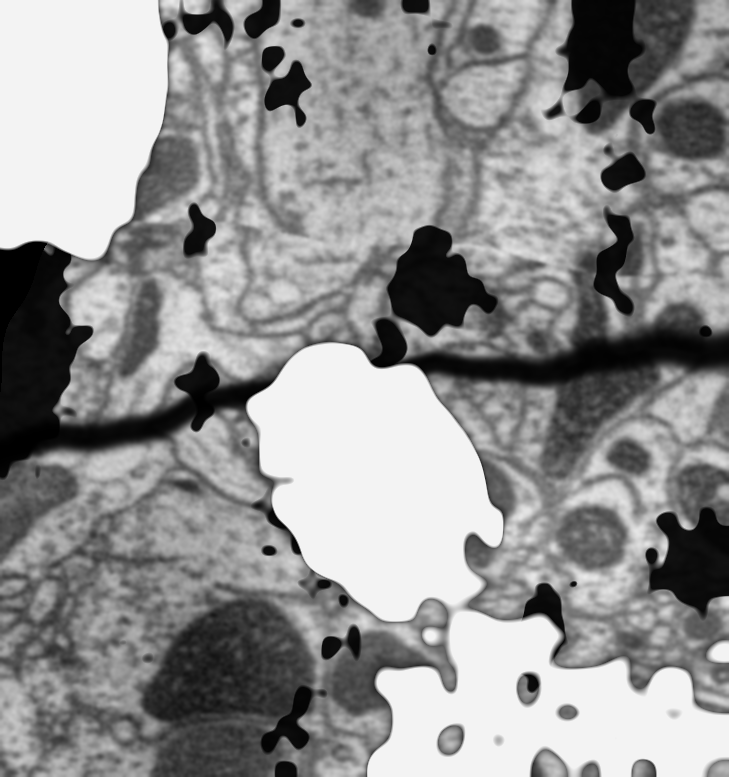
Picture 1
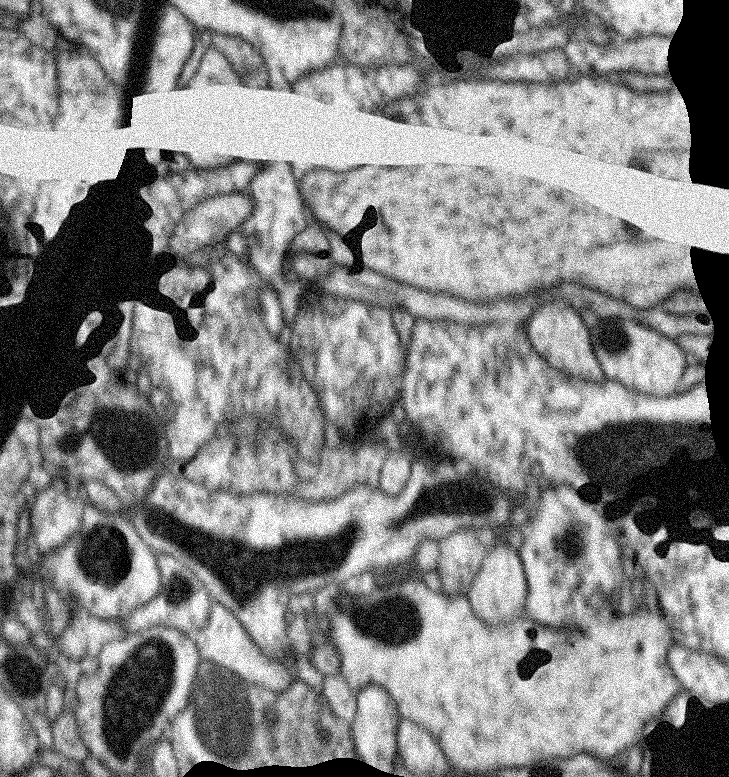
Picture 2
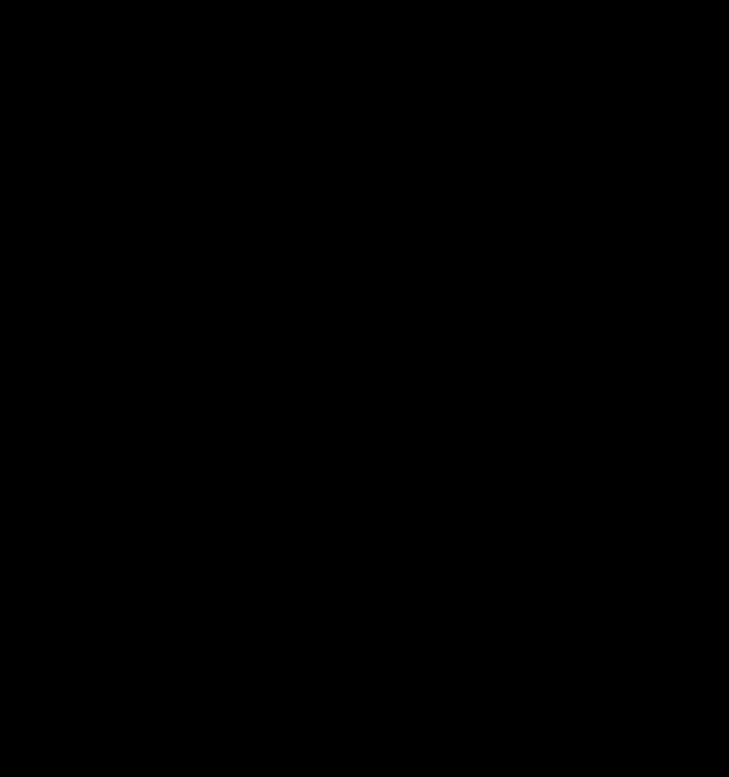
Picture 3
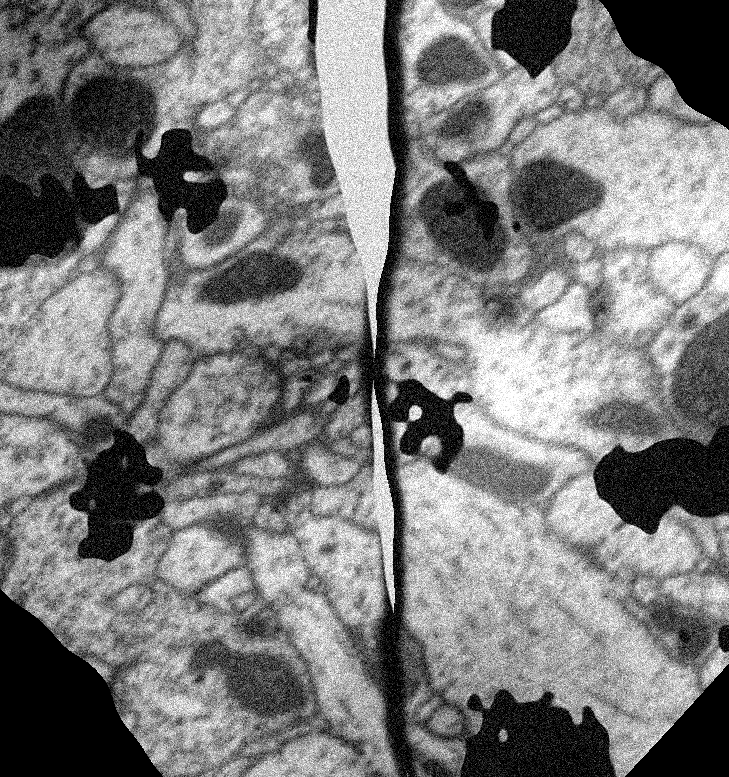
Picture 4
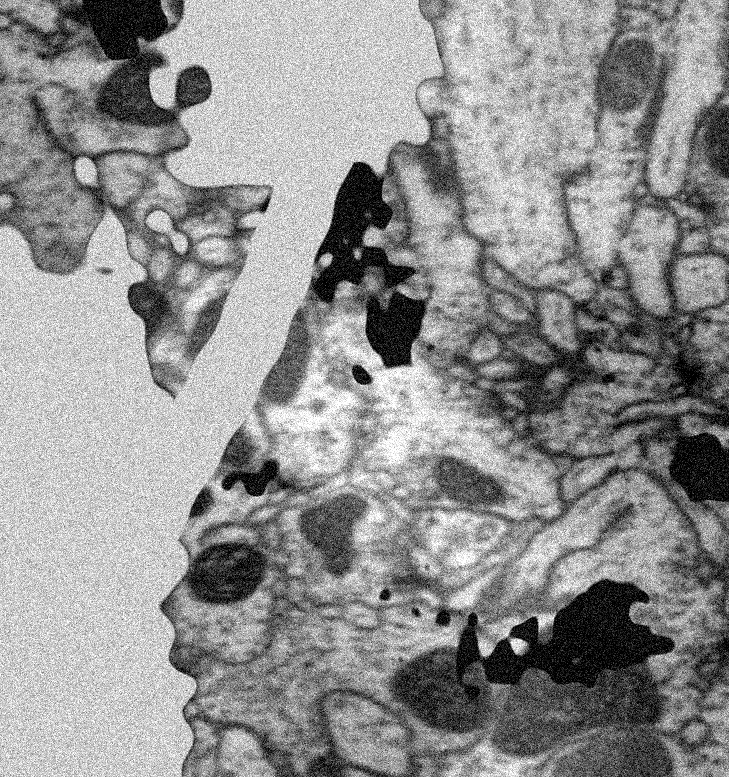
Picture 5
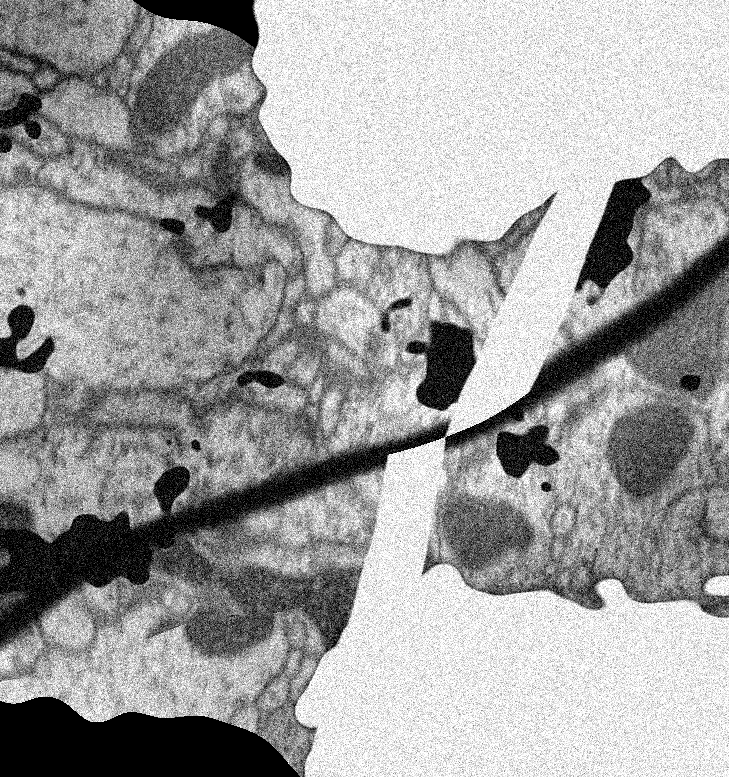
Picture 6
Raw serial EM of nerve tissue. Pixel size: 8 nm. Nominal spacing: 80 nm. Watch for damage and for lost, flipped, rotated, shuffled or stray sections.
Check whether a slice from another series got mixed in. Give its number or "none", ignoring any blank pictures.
none

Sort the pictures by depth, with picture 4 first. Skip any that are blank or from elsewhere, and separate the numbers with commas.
4, 5, 6, 1, 2

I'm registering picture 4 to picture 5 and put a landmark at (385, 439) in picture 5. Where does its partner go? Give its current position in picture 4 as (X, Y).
(351, 254)

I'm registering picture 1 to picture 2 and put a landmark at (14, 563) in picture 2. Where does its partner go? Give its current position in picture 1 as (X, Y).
(591, 623)

